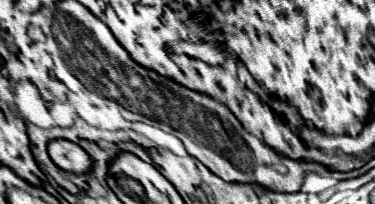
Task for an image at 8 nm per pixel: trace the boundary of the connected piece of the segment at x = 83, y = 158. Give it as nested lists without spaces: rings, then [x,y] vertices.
[[[53,140],[47,148],[51,160],[67,170],[67,172],[75,172],[75,174],[85,174],[93,170],[93,158],[75,142],[69,140]]]

